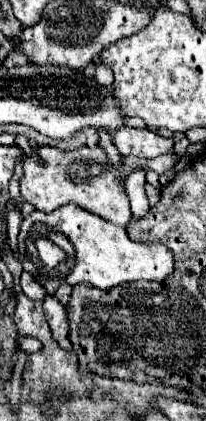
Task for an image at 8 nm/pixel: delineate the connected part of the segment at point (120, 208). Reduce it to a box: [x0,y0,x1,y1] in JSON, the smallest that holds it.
[21,146,175,226]

